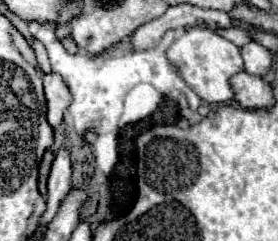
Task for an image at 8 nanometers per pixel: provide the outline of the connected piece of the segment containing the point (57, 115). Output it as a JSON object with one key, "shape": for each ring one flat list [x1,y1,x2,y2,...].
{"shape":[[48,73,44,77,44,91,48,101,48,123,56,127,62,123,64,111,70,107,70,89,62,83,62,75]]}

